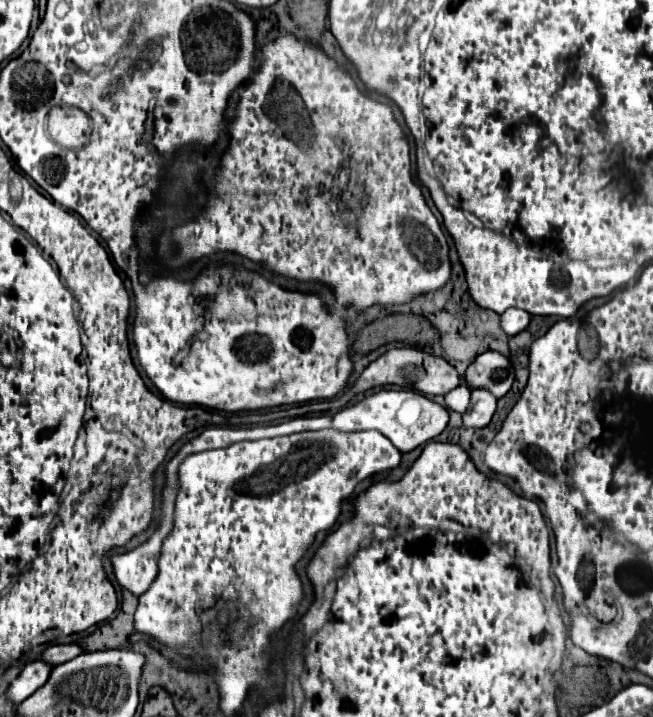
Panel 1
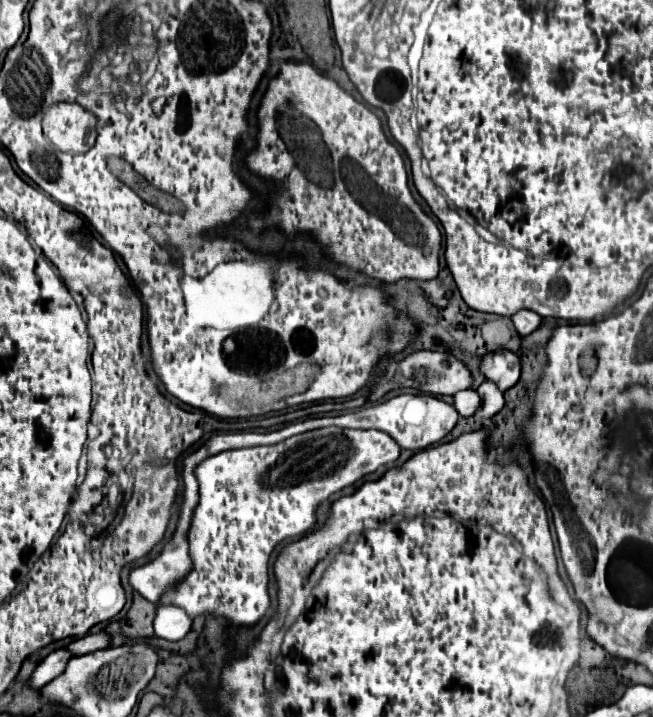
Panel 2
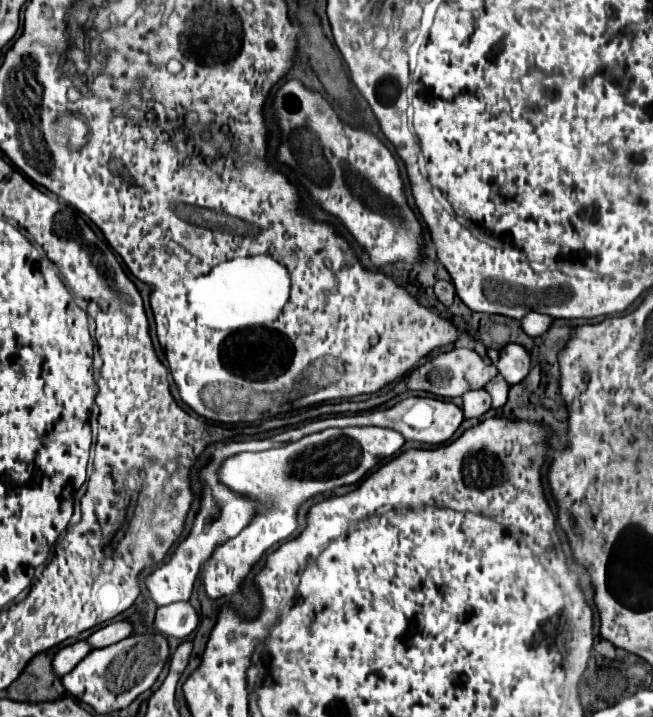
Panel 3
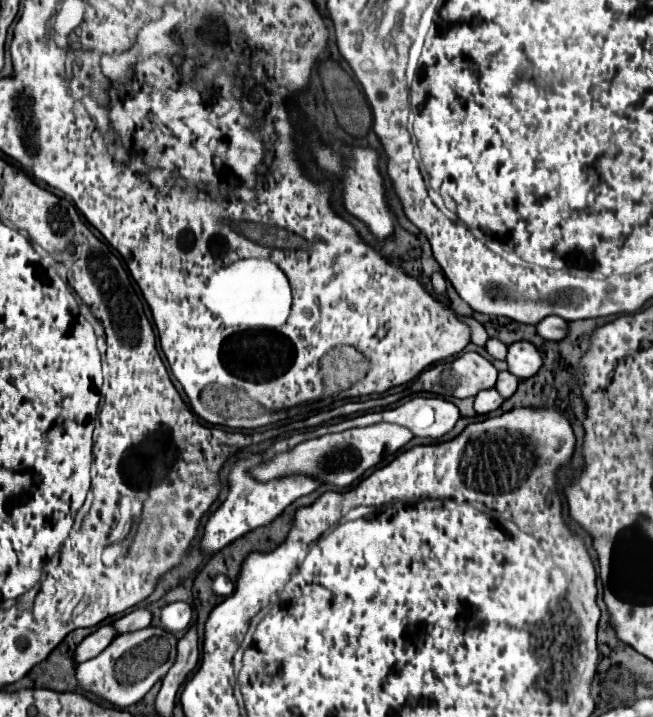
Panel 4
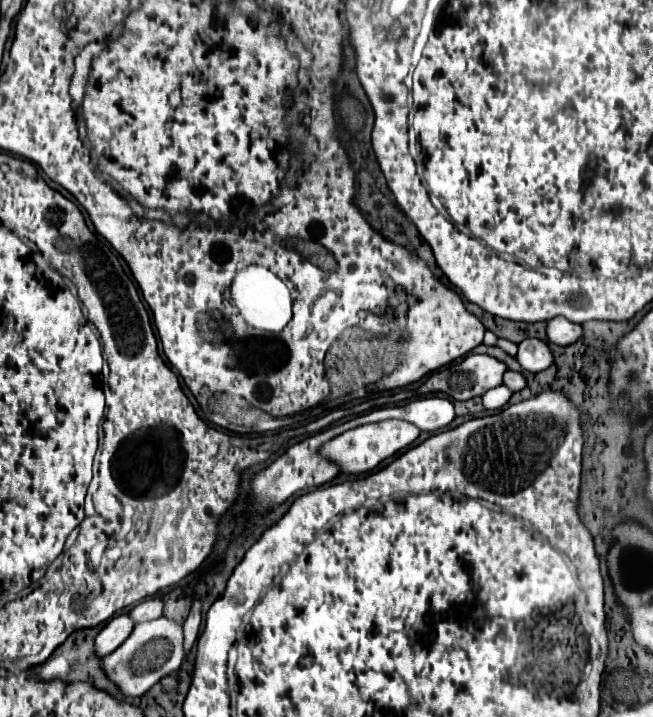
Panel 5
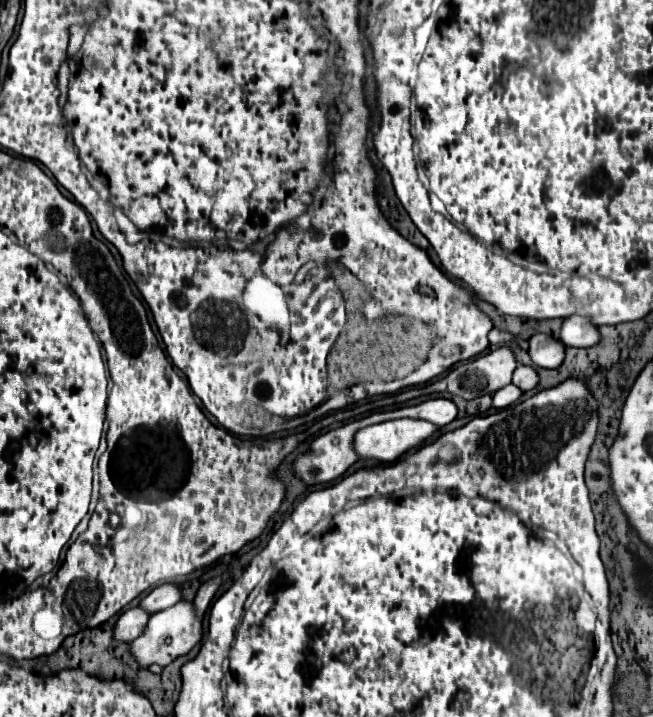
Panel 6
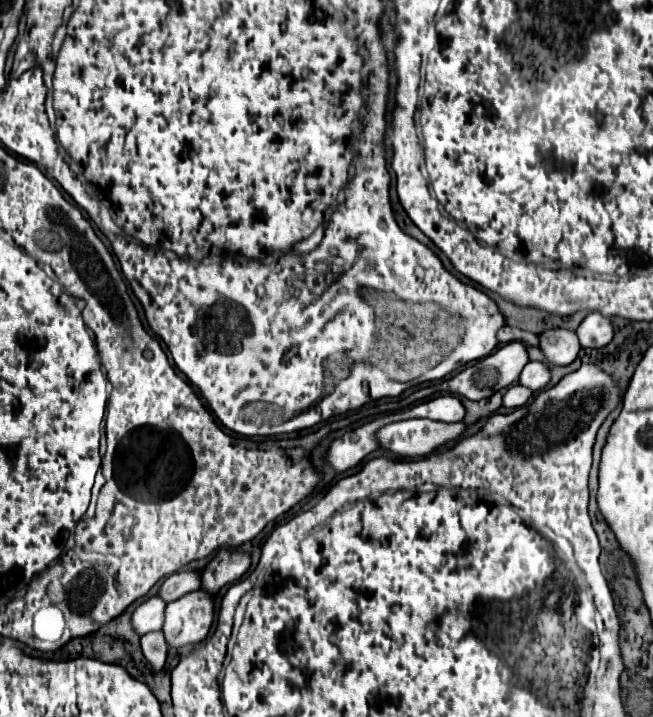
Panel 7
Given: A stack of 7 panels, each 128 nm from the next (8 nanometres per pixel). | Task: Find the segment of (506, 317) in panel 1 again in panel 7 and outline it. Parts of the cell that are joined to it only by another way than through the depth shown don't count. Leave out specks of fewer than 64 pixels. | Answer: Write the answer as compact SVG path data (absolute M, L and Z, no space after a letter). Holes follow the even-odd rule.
M590 312L576 332L582 348L602 348L614 338L614 326L610 318L602 316L600 312Z

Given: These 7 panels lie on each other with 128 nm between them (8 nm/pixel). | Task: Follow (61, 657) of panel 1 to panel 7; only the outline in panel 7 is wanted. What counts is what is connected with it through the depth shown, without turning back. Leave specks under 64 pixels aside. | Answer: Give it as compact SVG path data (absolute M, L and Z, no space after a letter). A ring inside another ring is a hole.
M188 570L188 572L176 572L172 576L168 576L160 588L160 598L164 602L174 602L178 600L180 596L192 592L192 590L198 590L202 586L202 580L200 580L200 572L198 570Z

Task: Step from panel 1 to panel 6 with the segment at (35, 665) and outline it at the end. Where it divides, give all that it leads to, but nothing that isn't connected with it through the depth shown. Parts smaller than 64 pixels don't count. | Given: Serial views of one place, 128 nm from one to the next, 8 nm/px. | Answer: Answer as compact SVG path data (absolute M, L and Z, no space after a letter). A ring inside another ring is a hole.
M134 606L126 610L116 622L116 628L114 628L116 640L128 640L128 642L136 640L144 632L148 618L150 618L150 612L146 612L142 606Z

